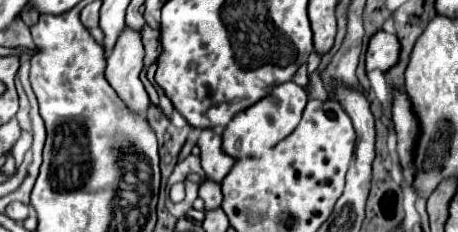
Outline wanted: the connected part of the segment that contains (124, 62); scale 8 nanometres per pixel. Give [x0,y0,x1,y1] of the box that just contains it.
[105,27,149,115]

